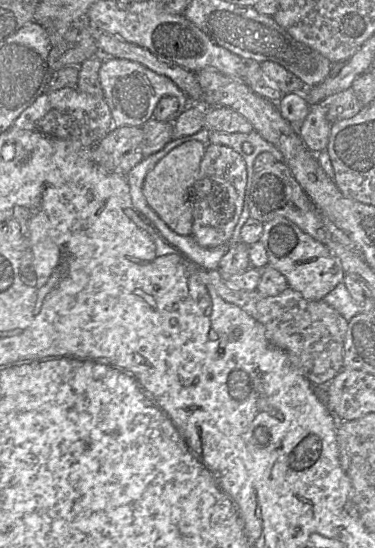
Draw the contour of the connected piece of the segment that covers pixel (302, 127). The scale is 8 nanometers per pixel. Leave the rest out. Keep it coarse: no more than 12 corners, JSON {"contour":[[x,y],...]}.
{"contour":[[318,104],[297,126],[314,154],[327,149],[331,123]]}

